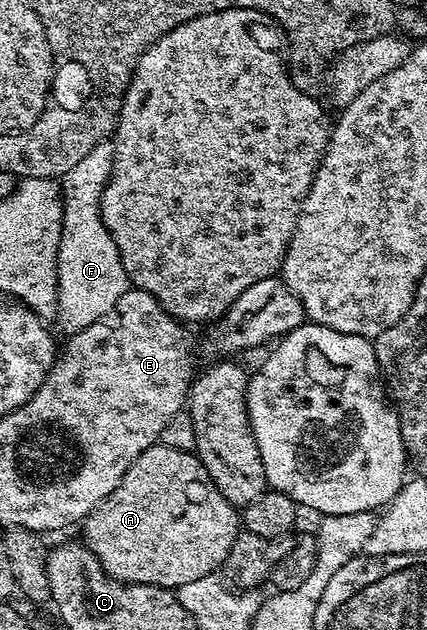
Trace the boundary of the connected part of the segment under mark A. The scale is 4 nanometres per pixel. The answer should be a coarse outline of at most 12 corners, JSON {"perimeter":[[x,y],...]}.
{"perimeter":[[156,444],[83,529],[117,580],[216,573],[241,514],[198,453]]}

